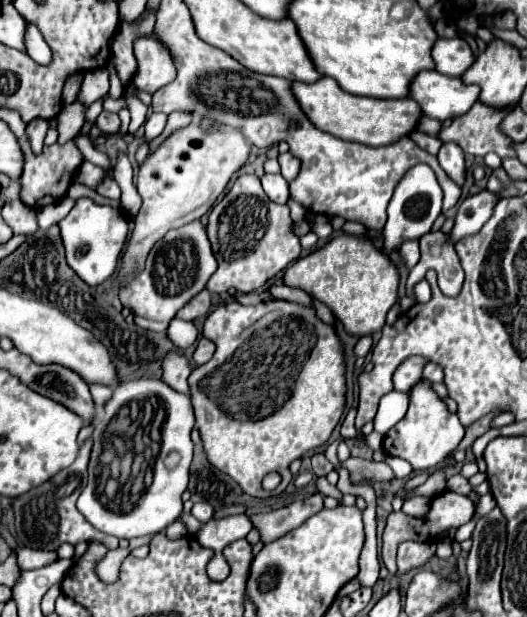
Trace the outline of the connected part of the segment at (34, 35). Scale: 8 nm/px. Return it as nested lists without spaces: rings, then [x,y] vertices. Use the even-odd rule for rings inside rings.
[[[28,23],[28,29],[26,29],[26,53],[40,65],[50,63],[50,59],[52,59],[50,47],[46,45],[40,31],[32,23]]]

